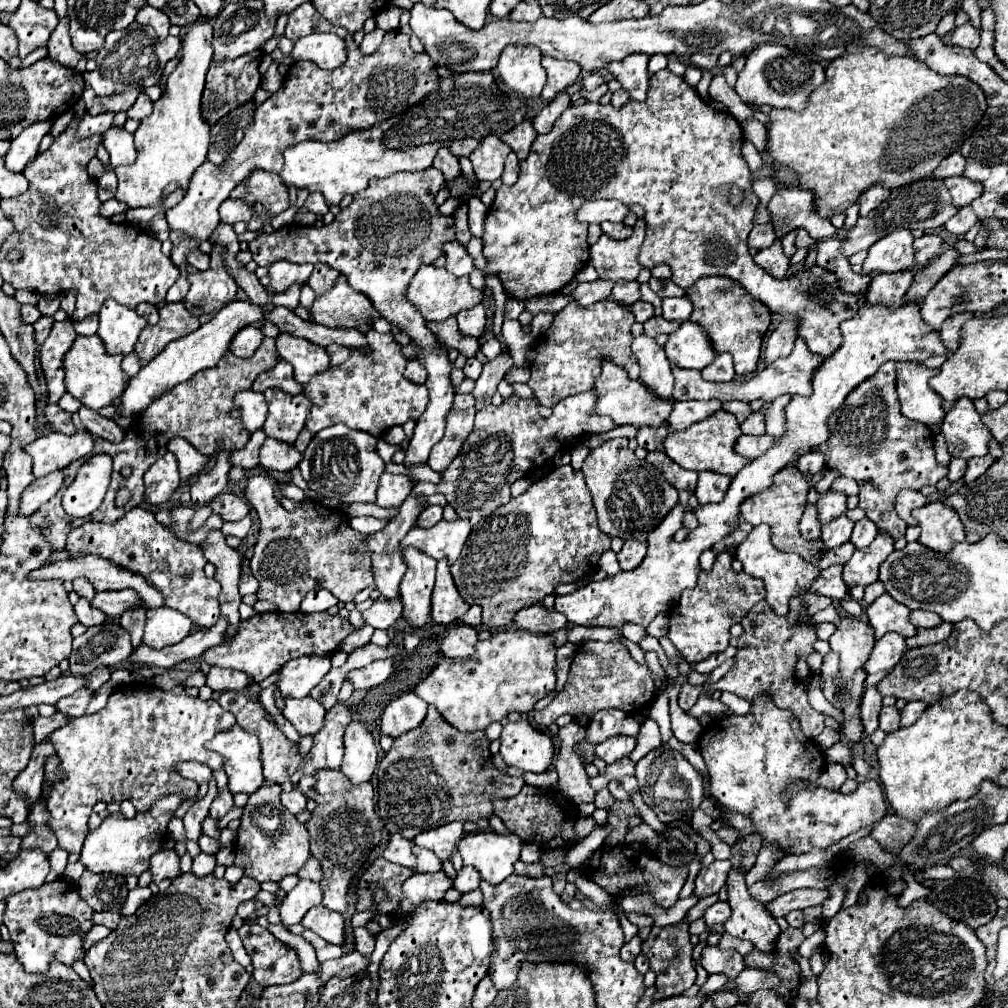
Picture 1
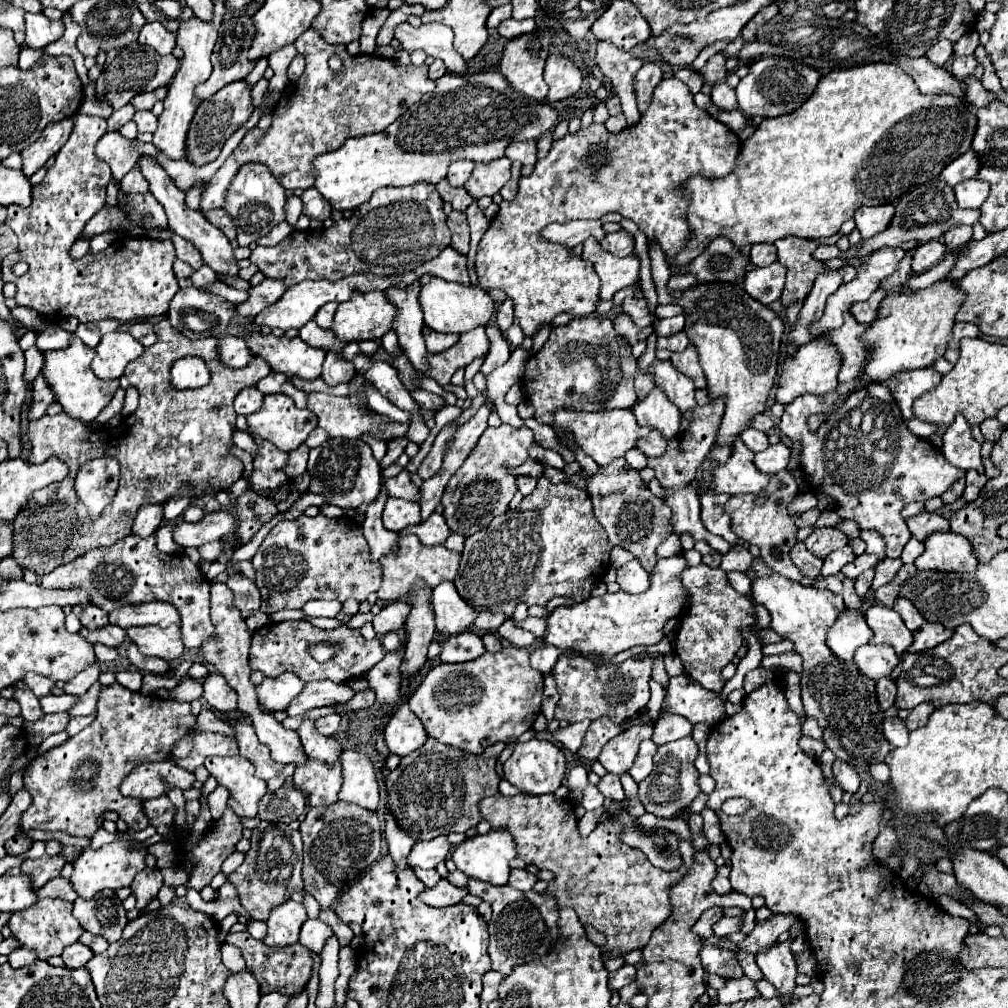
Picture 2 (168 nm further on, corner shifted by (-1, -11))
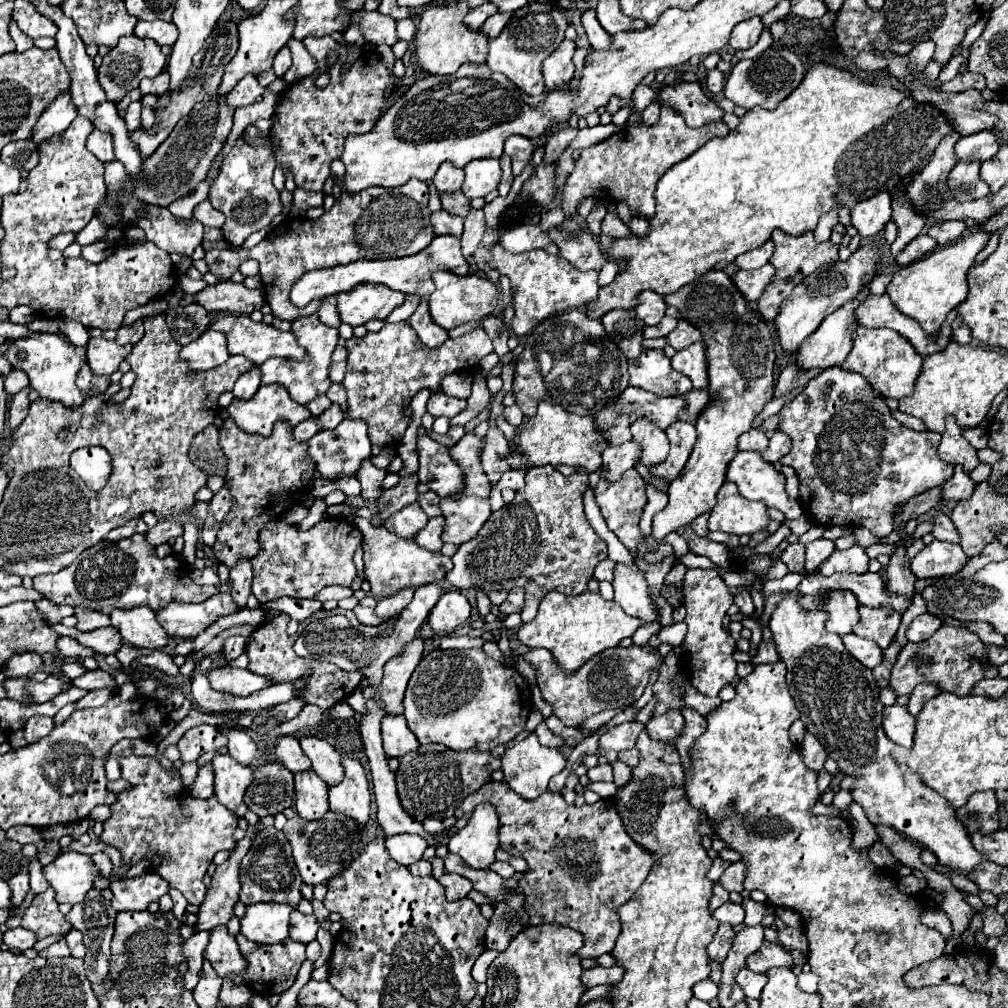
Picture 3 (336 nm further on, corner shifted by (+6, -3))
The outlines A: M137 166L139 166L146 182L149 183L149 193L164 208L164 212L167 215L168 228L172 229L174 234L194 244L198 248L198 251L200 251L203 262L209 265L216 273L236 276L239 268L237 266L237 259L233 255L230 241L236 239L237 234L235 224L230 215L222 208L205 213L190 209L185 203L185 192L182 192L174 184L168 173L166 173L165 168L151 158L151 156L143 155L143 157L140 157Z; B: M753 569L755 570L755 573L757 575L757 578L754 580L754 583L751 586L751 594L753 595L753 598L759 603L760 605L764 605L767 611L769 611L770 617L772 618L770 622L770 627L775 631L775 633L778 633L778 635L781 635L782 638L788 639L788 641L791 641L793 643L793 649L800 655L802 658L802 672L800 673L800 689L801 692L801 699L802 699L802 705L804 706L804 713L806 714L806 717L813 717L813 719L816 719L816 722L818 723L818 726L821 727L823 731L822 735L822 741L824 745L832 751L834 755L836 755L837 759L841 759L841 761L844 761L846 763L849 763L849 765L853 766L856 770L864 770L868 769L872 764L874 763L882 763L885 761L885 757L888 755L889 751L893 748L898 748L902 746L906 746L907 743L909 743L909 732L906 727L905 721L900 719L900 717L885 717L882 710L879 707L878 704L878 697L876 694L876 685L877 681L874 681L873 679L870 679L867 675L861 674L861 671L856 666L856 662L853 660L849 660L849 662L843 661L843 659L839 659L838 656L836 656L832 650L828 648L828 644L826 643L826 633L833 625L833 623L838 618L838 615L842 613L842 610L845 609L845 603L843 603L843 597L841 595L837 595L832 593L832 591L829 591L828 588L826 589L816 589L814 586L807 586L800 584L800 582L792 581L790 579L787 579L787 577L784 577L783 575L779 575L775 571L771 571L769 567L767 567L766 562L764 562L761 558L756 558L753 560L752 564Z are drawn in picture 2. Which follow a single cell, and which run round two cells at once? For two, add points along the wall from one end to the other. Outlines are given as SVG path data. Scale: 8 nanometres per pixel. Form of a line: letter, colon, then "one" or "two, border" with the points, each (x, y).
A: two, border (204, 213), (203, 215), (220, 229), (229, 241)
B: two, border (885, 717), (882, 721), (883, 735), (893, 747)

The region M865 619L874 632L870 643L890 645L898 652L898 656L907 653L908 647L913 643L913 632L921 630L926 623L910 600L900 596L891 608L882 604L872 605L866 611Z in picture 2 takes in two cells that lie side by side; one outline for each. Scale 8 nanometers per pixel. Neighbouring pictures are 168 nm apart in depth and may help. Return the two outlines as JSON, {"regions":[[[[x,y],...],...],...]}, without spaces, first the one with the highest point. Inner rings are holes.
{"regions":[[[[899,596],[896,598],[896,601],[894,601],[891,608],[894,609],[896,613],[900,614],[903,623],[906,624],[909,631],[916,632],[917,630],[921,630],[922,625],[926,623],[921,613],[908,599]]],[[[872,605],[865,613],[866,623],[874,632],[870,643],[886,644],[898,652],[898,656],[907,653],[913,643],[913,632],[908,630],[902,617],[894,609],[885,605]]]]}

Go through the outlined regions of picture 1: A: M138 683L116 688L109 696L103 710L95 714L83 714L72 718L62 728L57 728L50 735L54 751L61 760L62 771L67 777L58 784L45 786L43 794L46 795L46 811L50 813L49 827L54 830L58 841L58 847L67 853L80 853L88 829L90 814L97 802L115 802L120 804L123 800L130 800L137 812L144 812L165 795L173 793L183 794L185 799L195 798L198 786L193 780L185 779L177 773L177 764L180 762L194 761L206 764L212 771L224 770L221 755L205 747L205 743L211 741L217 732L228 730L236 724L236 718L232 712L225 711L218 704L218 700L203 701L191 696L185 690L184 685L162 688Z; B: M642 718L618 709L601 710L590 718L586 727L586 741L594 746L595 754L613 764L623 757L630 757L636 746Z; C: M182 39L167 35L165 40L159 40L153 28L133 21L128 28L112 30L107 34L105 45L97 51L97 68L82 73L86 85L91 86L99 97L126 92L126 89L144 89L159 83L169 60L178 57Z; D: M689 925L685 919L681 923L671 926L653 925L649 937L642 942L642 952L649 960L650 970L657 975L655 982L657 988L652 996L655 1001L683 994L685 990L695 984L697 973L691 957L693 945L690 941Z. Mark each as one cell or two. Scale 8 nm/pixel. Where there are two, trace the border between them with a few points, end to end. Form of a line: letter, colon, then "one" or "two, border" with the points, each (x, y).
A: one
B: two, border (636, 738), (630, 735), (615, 734), (593, 745)
C: one
D: one

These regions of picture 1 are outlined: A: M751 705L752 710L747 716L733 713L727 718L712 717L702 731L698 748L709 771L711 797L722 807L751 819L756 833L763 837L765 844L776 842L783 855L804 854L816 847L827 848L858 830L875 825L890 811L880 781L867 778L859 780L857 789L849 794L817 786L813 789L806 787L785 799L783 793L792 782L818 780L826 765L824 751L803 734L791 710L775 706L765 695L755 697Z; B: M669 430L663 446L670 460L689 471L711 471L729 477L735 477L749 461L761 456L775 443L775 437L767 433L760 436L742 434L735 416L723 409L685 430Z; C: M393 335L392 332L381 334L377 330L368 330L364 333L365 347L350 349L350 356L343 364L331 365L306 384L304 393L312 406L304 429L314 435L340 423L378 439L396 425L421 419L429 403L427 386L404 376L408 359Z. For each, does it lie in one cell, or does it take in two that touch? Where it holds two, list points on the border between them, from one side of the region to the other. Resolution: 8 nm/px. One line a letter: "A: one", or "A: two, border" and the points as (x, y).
A: one
B: two, border (741, 432), (736, 437), (732, 447), (749, 460)
C: one

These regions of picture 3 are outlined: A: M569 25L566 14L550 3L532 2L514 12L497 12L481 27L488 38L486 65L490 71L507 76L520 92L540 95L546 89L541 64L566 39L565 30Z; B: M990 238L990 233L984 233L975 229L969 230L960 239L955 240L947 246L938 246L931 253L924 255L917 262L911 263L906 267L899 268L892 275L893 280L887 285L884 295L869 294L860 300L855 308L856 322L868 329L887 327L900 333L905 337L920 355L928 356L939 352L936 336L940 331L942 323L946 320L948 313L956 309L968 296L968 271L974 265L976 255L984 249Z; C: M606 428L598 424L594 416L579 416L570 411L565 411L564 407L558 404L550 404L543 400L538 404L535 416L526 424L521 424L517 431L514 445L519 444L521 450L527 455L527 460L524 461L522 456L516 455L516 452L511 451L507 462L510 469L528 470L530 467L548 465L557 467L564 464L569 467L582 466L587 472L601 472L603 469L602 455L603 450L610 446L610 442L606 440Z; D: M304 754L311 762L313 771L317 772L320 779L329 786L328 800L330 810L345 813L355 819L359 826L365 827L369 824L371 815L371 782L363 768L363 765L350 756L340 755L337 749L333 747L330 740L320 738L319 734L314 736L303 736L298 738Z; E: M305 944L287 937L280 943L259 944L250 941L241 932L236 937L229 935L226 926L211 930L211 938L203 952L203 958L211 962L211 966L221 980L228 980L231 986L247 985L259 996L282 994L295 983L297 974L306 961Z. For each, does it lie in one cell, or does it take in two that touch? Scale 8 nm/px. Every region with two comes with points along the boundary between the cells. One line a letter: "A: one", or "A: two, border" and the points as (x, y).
A: two, border (513, 12), (500, 32), (496, 36), (488, 38)
B: two, border (887, 292), (892, 304), (899, 311), (912, 318), (929, 337), (935, 336)
C: one
D: two, border (342, 756), (339, 761), (343, 770), (343, 776), (329, 788)
E: two, border (236, 937), (235, 941), (238, 950), (247, 964), (243, 976), (244, 983)

